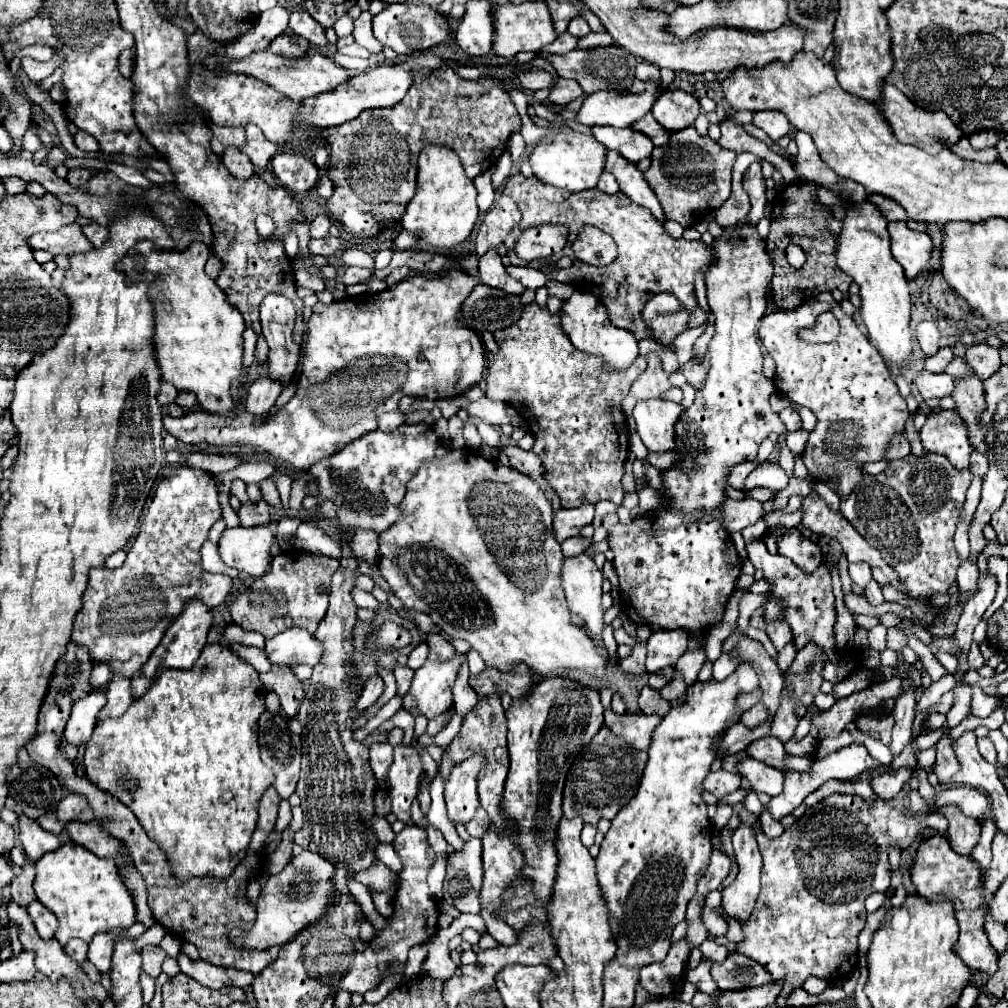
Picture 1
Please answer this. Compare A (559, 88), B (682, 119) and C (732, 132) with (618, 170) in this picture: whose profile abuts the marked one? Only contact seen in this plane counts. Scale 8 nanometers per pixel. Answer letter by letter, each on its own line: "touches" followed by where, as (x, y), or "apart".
A: apart
B: apart
C: apart

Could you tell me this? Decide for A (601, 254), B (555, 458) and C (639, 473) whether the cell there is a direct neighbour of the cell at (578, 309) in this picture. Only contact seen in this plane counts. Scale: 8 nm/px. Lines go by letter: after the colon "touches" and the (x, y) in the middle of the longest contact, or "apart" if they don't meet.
A: apart
B: touches (587, 352)
C: apart

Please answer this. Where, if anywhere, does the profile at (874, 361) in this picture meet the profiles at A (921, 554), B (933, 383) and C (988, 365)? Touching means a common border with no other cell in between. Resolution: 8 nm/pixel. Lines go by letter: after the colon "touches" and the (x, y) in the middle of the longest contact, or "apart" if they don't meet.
A: touches (853, 487)
B: apart
C: apart

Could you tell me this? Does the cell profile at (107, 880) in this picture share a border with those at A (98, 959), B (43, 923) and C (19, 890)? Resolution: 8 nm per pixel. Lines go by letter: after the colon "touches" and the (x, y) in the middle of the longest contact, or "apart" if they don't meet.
A: touches (104, 932)
B: touches (53, 913)
C: touches (33, 882)

